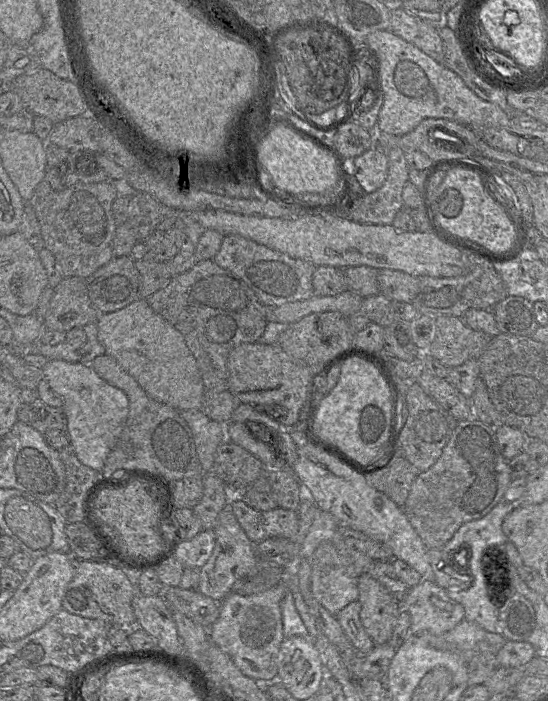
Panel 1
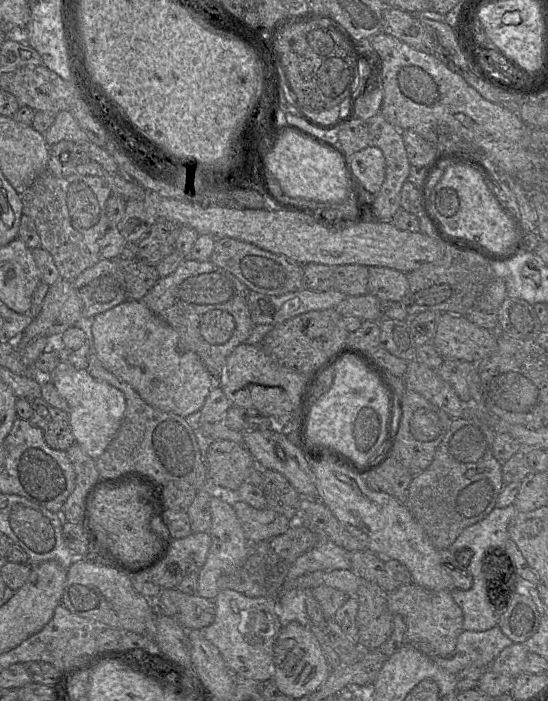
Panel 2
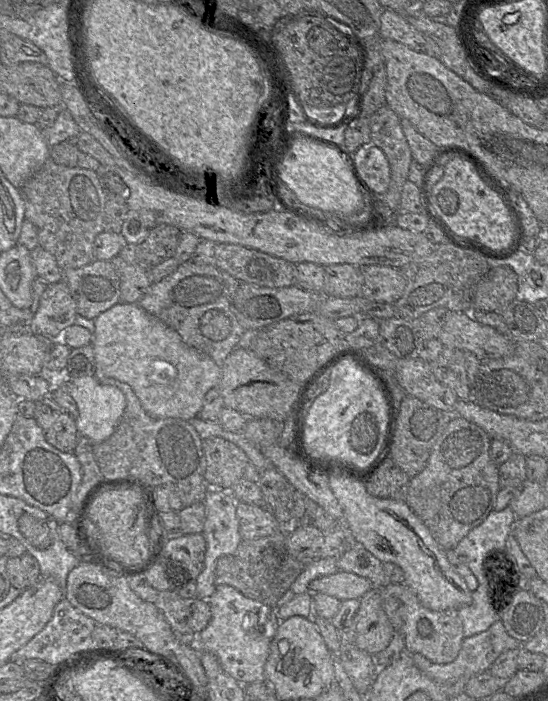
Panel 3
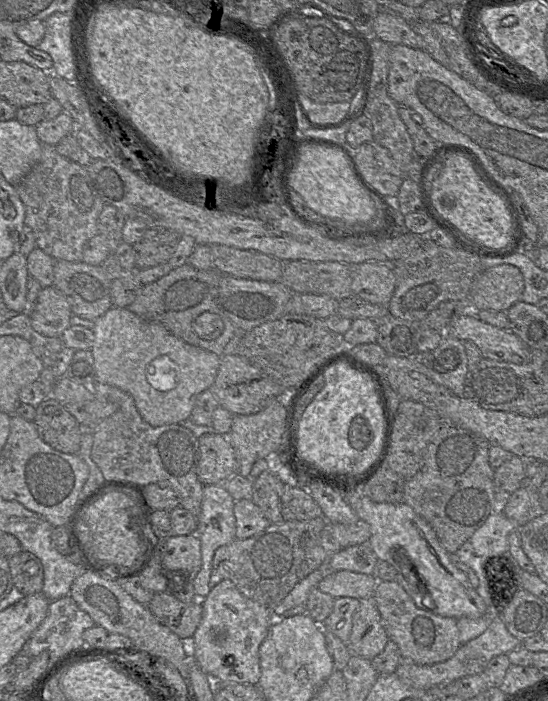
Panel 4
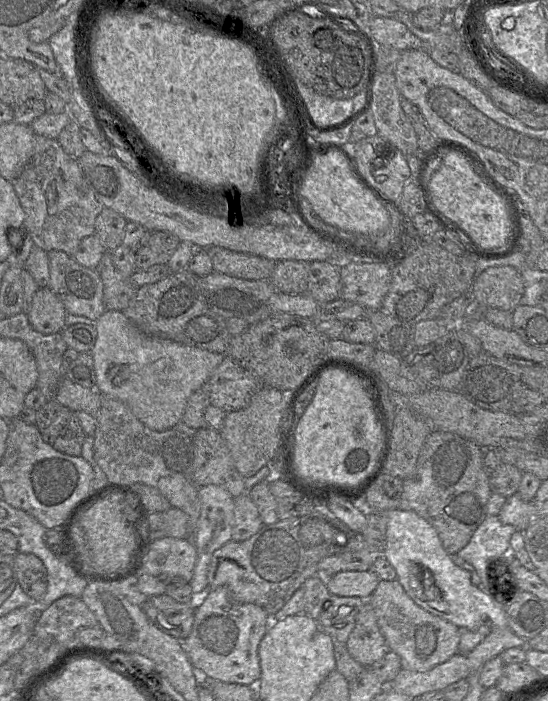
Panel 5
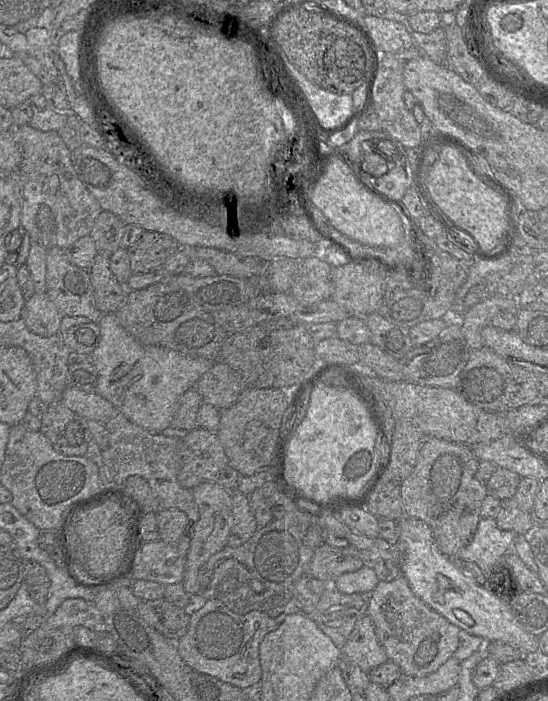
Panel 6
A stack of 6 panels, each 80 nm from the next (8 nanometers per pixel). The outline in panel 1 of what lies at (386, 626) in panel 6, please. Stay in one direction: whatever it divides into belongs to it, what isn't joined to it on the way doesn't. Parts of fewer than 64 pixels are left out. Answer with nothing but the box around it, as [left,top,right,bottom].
[400,580,464,635]

